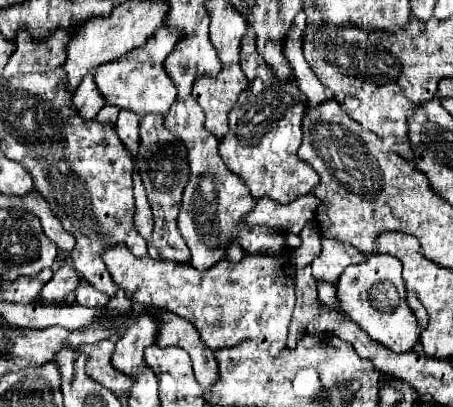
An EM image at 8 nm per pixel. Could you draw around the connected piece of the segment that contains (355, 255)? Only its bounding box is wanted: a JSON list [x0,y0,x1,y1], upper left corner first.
[311,237,367,285]

